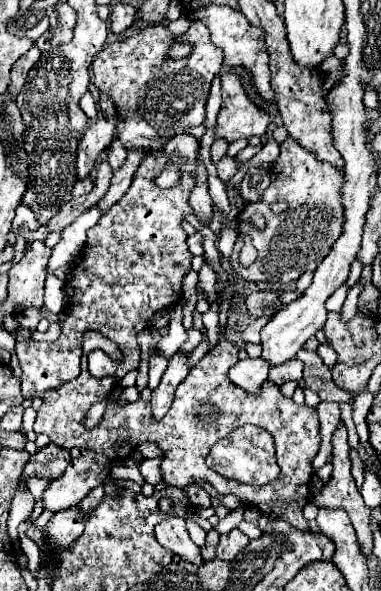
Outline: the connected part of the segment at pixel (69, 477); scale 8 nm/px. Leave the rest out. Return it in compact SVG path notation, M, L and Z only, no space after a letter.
M72 449L70 463L62 477L54 479L44 491L44 509L62 511L78 505L94 487L102 485L110 473L110 461L102 453Z

